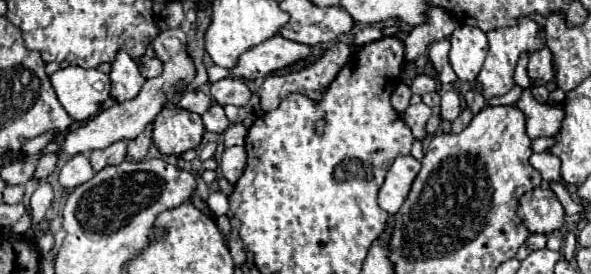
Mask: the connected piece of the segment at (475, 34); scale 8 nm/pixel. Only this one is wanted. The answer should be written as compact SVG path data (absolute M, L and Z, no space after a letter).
M460 25L450 35L450 63L458 79L474 83L488 53L486 33L478 27Z

